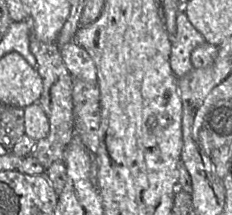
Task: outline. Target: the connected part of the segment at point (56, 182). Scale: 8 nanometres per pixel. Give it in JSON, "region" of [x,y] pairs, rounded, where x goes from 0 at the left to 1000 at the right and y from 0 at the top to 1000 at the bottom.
{"region":[[[138,177],[129,233],[151,260],[155,321],[185,377],[185,428],[164,479],[181,493],[211,572],[203,628],[159,660],[125,726],[159,740],[194,781],[190,814],[207,828],[246,902],[254,902],[289,837],[276,712],[289,679],[323,637],[323,563],[310,484],[315,358],[280,307],[250,205],[194,205]]]}

